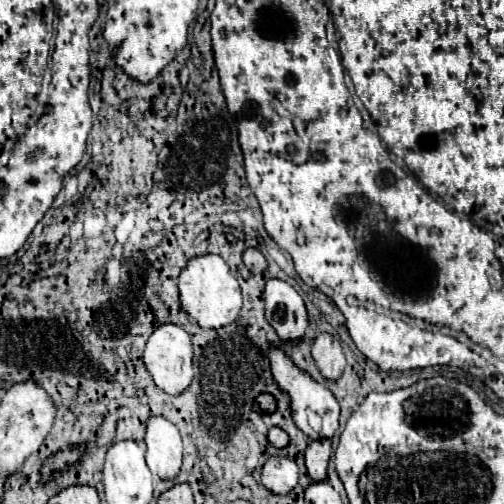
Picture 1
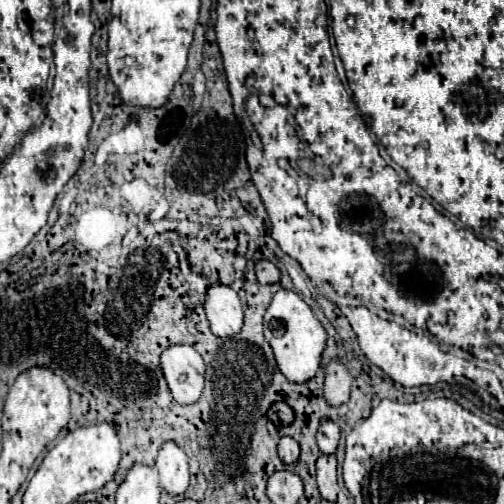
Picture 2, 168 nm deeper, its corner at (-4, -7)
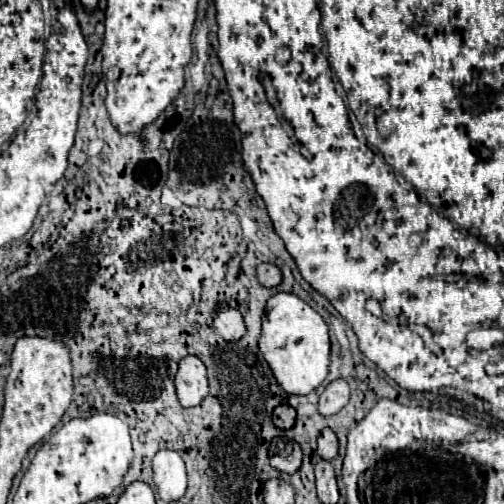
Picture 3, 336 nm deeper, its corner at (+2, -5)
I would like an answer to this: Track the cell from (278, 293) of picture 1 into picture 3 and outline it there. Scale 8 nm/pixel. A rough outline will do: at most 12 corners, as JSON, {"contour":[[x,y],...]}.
{"contour":[[298,295],[268,299],[258,345],[280,389],[328,377],[328,325]]}

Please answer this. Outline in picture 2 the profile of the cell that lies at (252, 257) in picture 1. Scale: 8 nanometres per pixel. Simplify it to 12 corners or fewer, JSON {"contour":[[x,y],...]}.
{"contour":[[266,259],[256,261],[256,277],[264,283],[278,283],[280,271]]}

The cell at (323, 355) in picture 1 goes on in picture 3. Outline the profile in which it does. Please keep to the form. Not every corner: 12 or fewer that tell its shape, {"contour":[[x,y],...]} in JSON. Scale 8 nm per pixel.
{"contour":[[336,379],[320,395],[324,417],[338,413],[350,399],[350,387]]}

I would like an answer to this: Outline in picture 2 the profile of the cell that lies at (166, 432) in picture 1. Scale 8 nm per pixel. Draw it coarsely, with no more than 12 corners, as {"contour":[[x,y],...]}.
{"contour":[[174,441],[160,447],[156,469],[170,495],[188,489],[188,457]]}

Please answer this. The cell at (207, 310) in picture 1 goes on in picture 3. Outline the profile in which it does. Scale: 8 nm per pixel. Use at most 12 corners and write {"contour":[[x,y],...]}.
{"contour":[[220,305],[214,329],[226,341],[246,333],[240,311]]}

